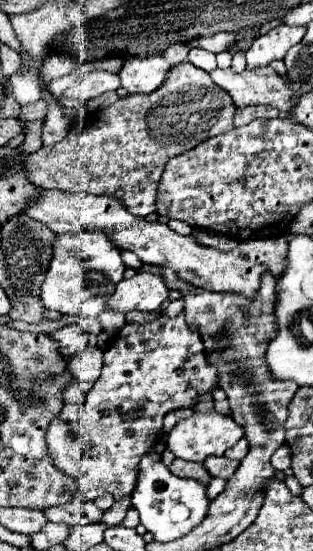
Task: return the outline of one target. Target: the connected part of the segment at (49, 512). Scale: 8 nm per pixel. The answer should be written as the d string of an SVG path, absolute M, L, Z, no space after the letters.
M77 493L67 505L59 505L59 507L45 509L45 515L47 515L47 519L53 521L53 523L65 523L65 525L69 525L69 527L91 523L91 521L85 517L83 497L81 497L79 493Z

